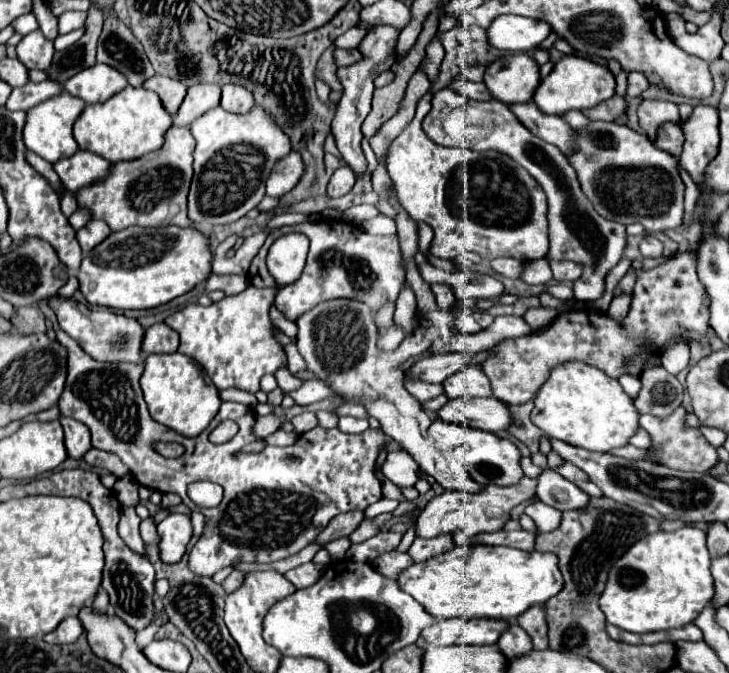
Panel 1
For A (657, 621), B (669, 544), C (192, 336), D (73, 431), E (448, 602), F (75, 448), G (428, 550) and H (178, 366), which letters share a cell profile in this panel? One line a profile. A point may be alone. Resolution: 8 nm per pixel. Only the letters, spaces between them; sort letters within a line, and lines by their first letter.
A B
C
D F
E
G
H

